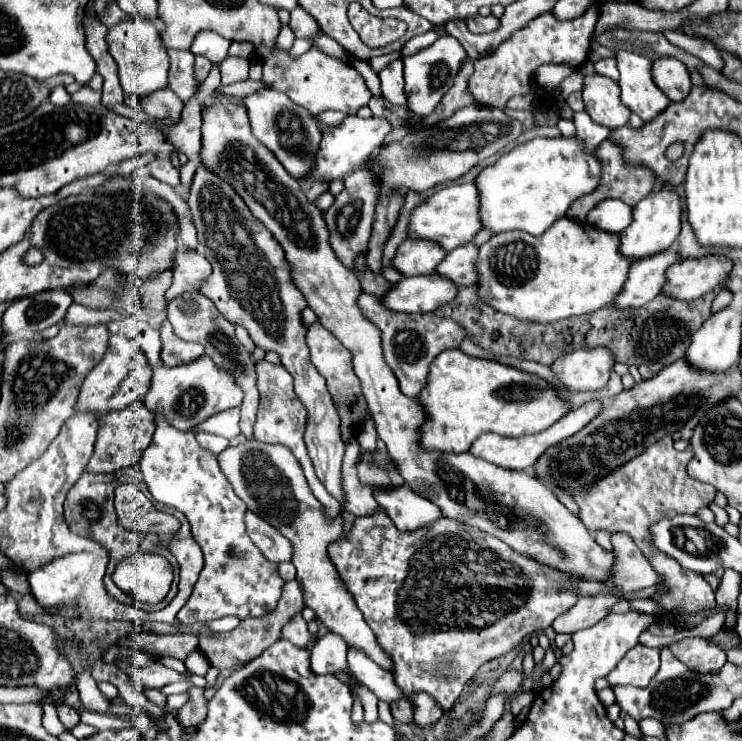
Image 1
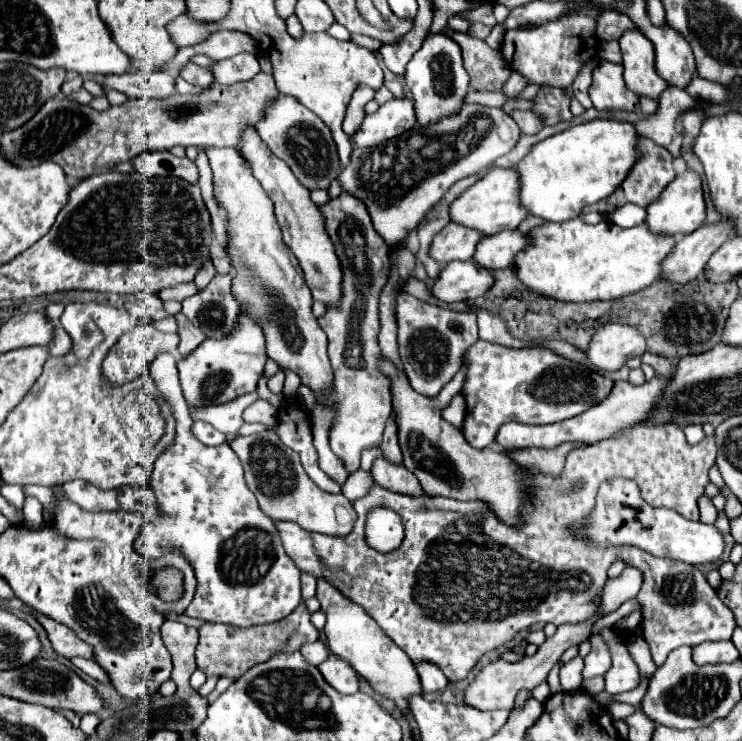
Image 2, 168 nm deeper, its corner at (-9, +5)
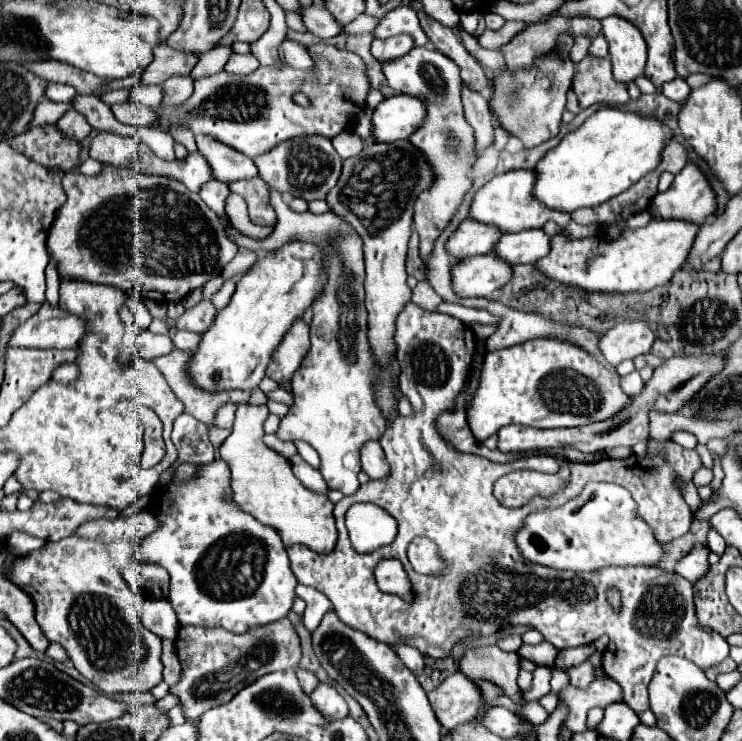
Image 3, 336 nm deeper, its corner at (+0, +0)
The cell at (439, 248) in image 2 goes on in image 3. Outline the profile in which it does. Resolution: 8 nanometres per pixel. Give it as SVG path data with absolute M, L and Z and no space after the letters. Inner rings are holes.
M463 221L459 229L447 241L447 249L455 259L491 253L503 233L495 225L483 225L481 221Z

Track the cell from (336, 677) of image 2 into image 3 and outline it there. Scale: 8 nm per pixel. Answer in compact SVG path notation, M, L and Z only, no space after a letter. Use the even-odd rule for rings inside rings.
M319 683L317 685L317 689L311 693L311 703L329 721L339 719L339 717L347 717L347 711L349 711L345 699L327 683Z

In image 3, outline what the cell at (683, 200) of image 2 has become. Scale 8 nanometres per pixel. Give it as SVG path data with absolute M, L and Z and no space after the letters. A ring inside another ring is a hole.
M693 163L677 173L669 191L659 193L649 207L651 215L667 219L687 219L693 223L703 223L705 217L713 215L715 211L715 191L701 169Z

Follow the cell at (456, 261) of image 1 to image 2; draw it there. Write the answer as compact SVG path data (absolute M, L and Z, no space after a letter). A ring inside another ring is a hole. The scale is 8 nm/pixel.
M518 230L498 232L496 236L482 236L472 260L488 270L506 268L512 264L516 252L520 252L524 246L526 234L520 234Z

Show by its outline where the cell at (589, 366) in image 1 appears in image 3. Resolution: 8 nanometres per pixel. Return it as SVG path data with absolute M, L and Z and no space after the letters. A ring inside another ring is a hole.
M627 319L623 323L617 323L601 337L599 349L603 351L605 359L613 367L617 367L625 359L635 359L637 355L649 353L653 343L655 343L655 333L651 333L647 321Z

